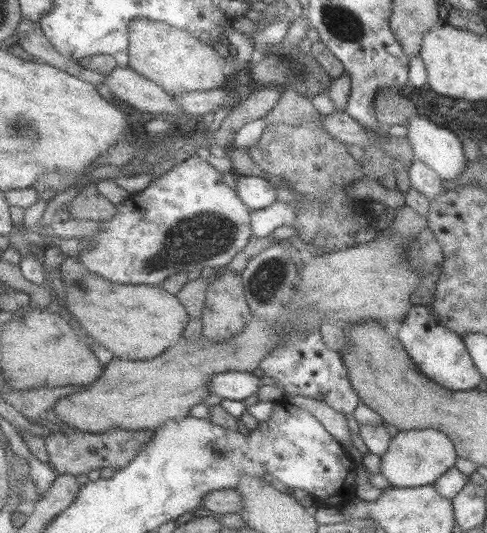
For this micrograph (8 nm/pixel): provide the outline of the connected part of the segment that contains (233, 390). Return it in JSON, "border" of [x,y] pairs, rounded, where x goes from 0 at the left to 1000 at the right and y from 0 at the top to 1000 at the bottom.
{"border":[[[493,694],[441,700],[425,715],[429,737],[480,752],[497,752],[520,737],[528,737],[534,724],[532,707],[522,705],[517,698]]]}

